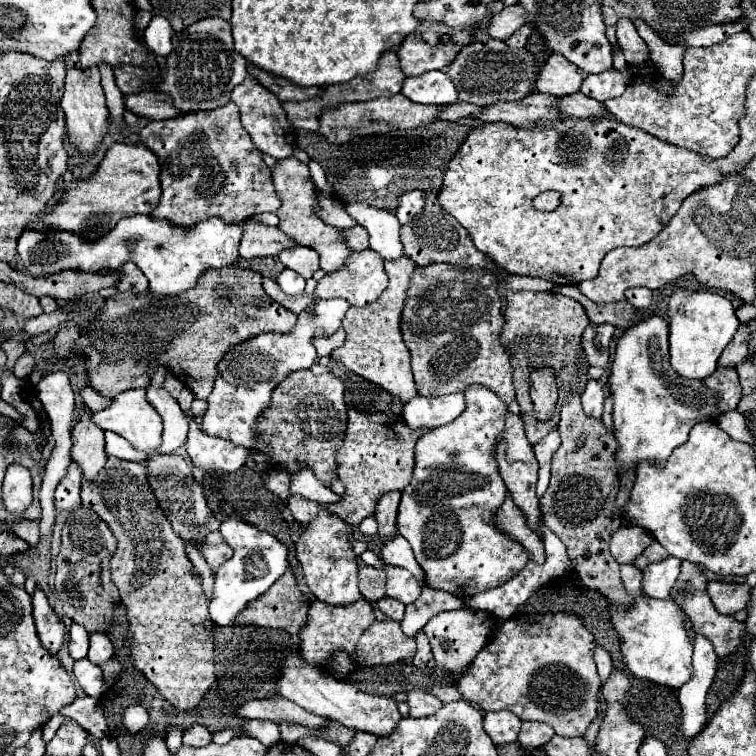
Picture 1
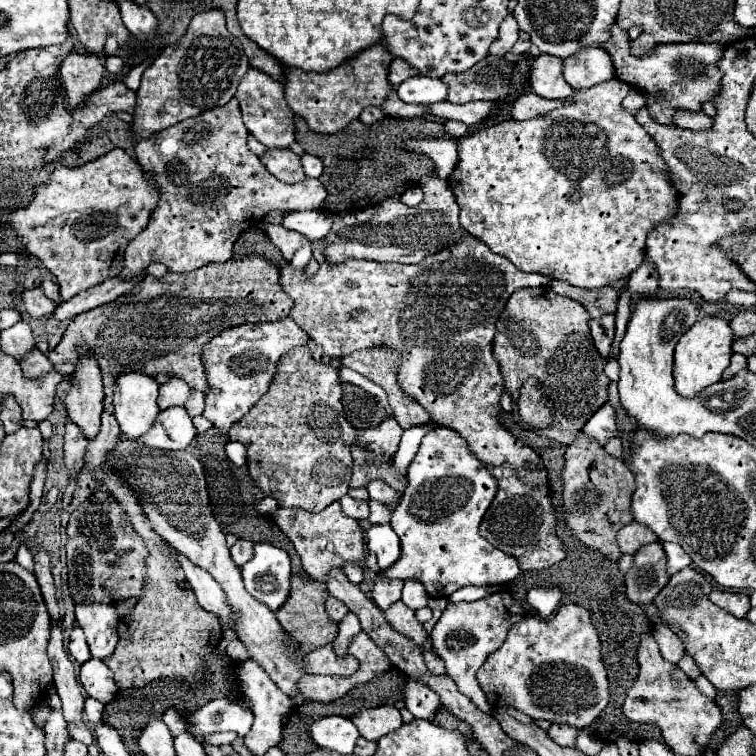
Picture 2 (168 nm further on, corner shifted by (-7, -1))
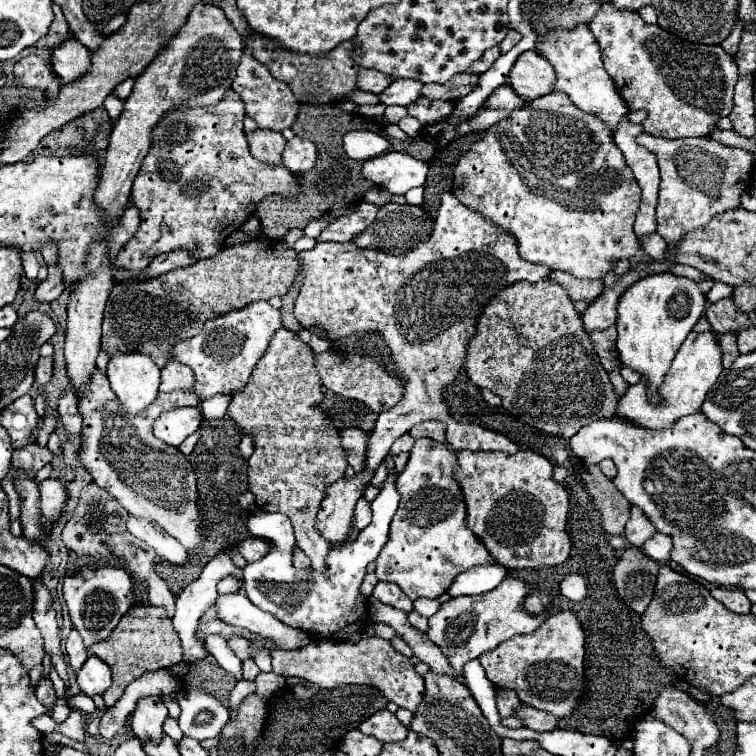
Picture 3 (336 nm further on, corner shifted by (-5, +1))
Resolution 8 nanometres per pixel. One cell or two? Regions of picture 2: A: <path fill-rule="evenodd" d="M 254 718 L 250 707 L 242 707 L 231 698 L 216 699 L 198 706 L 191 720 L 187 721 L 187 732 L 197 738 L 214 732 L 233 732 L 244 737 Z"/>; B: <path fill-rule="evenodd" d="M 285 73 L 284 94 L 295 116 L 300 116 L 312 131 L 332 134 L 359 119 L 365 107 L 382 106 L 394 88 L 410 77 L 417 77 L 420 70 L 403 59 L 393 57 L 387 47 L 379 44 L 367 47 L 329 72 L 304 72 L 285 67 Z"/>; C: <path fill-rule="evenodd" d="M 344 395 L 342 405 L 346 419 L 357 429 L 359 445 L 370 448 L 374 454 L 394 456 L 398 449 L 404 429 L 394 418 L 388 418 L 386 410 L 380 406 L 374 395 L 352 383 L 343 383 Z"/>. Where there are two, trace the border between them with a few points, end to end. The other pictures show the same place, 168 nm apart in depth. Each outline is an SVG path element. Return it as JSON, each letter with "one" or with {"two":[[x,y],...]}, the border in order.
{"A":"one","B":{"two":[[394,57],[386,70],[386,79],[395,87]]},"C":{"two":[[389,418],[386,418],[376,426],[357,430]]}}

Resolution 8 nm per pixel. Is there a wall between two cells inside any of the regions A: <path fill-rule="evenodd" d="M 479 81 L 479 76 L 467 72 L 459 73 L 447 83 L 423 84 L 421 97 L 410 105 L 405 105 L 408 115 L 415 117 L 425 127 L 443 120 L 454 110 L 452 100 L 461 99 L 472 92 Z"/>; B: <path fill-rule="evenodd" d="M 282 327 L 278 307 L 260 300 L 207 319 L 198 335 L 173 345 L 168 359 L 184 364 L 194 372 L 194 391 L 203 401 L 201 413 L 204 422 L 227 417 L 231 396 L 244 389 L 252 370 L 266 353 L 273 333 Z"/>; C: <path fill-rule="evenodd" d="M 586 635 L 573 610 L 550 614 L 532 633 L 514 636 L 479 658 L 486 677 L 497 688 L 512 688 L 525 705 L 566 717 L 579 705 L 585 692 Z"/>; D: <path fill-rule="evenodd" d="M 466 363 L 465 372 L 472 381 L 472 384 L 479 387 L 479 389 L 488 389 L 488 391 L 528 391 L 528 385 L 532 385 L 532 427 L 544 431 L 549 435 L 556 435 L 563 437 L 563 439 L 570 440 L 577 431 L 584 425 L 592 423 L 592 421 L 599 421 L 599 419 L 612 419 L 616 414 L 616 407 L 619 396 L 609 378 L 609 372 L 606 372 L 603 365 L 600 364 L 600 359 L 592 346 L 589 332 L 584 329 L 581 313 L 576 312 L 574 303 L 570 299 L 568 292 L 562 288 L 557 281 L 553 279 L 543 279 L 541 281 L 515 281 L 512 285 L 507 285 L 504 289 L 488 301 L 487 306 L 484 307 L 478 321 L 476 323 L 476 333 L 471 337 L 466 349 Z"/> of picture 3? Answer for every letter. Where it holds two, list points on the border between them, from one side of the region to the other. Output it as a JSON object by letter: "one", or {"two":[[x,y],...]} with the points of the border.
{"A":{"two":[[421,96],[426,96],[430,99],[448,100],[450,102]]},"B":{"two":[[230,396],[219,393],[208,397],[203,402]]},"C":"one","D":"one"}

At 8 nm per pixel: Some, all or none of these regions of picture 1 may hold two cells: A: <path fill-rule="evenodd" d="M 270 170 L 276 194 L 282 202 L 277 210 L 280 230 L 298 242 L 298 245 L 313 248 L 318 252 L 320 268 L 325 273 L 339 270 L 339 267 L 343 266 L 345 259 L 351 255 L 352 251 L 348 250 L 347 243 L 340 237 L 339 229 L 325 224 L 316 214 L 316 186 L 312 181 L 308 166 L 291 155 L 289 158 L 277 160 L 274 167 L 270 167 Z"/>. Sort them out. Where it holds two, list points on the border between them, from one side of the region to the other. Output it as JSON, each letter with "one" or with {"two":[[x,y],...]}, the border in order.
{"A":"one"}

